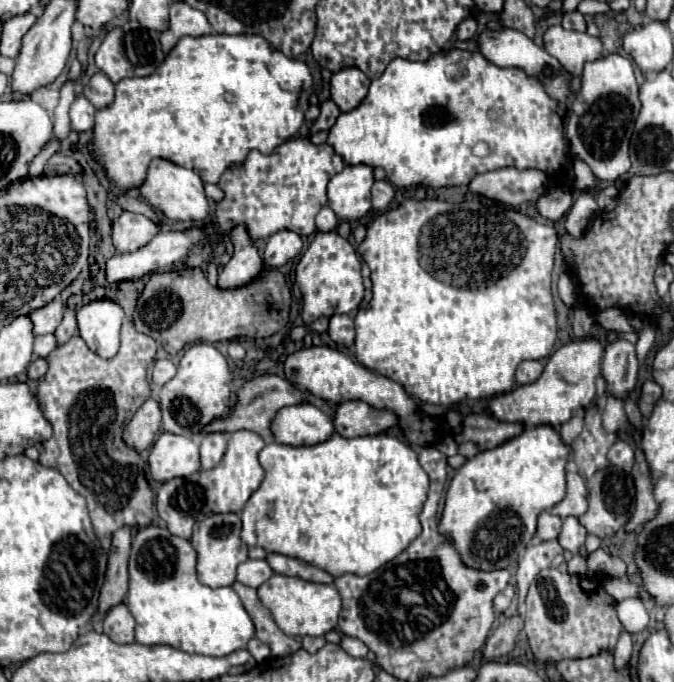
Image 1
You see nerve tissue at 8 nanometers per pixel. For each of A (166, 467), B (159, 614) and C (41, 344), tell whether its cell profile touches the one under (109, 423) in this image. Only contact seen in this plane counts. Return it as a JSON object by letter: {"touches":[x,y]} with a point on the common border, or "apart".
{"A":{"touches":[147,470]},"B":{"touches":[143,527]},"C":{"touches":[51,351]}}

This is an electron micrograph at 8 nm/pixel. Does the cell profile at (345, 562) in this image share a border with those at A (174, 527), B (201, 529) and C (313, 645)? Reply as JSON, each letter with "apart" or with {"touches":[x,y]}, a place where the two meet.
{"A":{"touches":[260,482]},"B":{"touches":[240,532]},"C":"apart"}

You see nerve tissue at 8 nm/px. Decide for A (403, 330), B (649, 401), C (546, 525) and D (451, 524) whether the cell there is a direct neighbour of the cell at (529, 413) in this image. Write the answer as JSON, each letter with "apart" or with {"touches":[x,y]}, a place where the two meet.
{"A":{"touches":[503,393]},"B":"apart","C":"apart","D":{"touches":[542,425]}}

